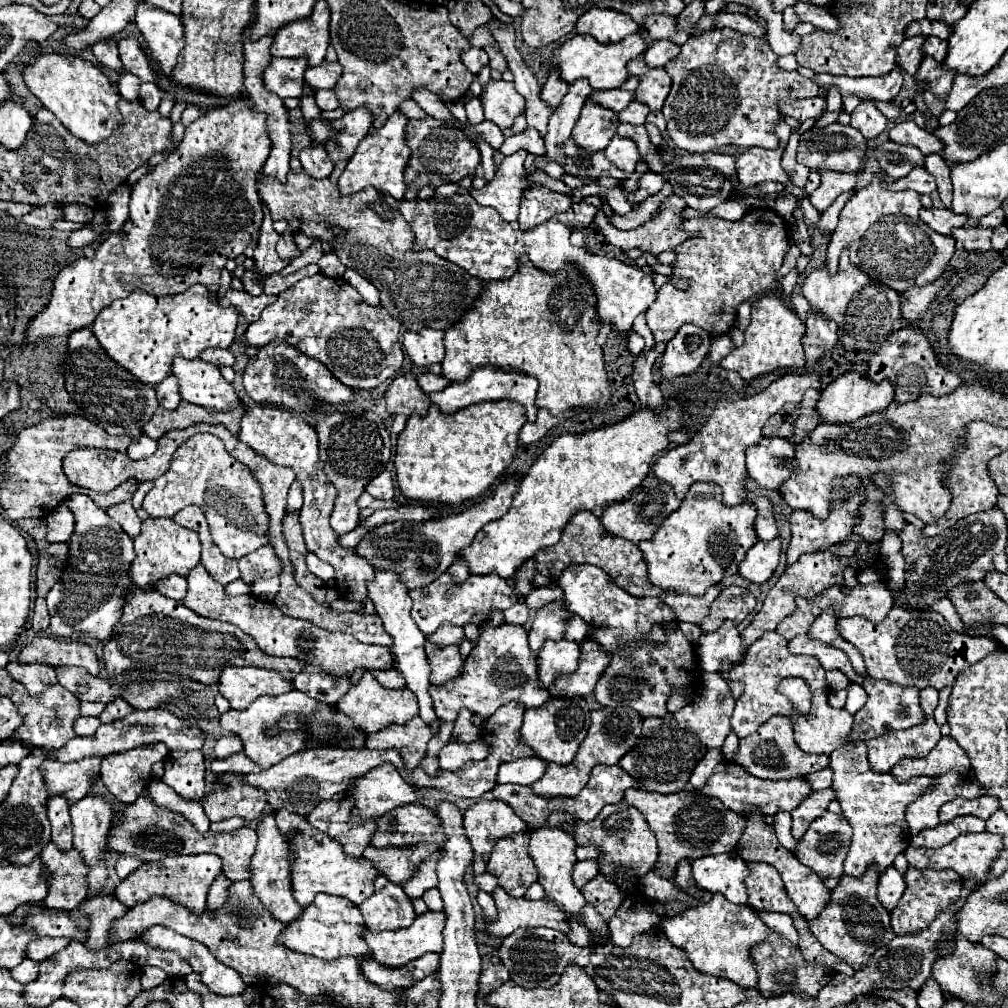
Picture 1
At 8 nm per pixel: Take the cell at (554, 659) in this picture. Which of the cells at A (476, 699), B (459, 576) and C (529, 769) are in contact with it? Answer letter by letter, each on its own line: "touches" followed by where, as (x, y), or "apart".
A: touches (539, 682)
B: apart
C: apart

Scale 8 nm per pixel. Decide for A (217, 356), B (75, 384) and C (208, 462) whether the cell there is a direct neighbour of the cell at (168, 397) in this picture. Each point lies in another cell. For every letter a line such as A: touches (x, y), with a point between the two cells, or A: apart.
A: apart
B: touches (156, 396)
C: apart

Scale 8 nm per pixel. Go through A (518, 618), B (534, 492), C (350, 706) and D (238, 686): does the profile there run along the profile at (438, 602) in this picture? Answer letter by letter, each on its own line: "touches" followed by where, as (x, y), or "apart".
A: touches (512, 605)
B: touches (489, 574)
C: apart
D: apart

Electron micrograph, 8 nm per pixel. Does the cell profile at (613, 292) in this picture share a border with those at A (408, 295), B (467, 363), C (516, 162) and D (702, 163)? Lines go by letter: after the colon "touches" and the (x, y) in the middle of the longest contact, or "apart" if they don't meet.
A: touches (434, 250)
B: touches (554, 275)
C: touches (491, 207)
D: apart

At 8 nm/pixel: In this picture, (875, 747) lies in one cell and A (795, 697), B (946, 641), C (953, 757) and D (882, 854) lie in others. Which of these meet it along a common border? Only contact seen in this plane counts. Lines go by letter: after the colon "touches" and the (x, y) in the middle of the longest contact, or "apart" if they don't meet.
A: apart
B: touches (930, 686)
C: touches (915, 759)
D: touches (869, 764)

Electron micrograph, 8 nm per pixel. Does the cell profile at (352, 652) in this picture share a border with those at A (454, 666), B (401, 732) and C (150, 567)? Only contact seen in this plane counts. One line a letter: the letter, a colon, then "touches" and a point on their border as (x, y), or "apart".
A: apart
B: apart
C: touches (192, 569)

